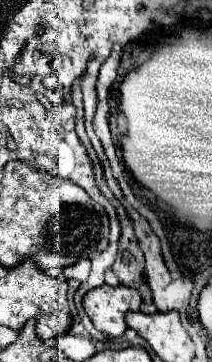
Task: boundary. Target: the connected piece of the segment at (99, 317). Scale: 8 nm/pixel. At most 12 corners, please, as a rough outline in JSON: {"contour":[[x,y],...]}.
{"contour":[[103,284],[83,308],[101,334],[127,330],[125,314],[141,308],[133,288]]}

